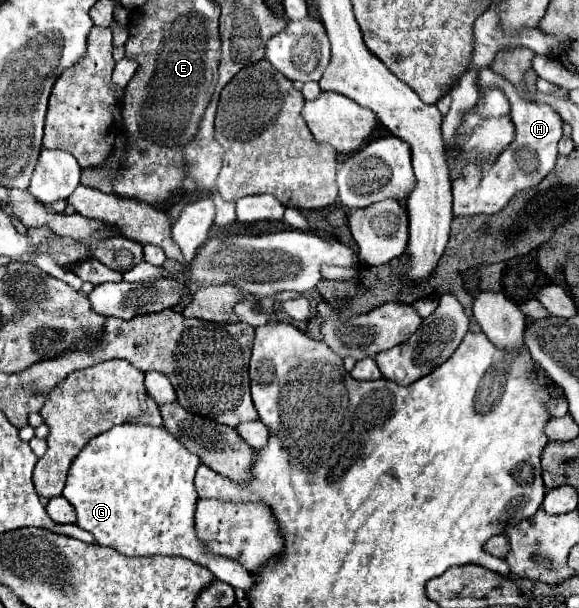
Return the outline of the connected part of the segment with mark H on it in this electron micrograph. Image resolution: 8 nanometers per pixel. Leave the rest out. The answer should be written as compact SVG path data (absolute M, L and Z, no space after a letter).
M490 68L480 70L478 84L500 84L504 88L504 94L508 96L512 104L512 120L516 124L516 140L500 154L500 160L484 172L484 176L464 176L464 180L452 182L452 194L454 194L454 216L474 216L474 214L498 214L516 192L528 190L538 186L556 166L558 158L558 142L562 138L563 120L551 106L537 104L524 100L518 90L500 74L496 74Z

